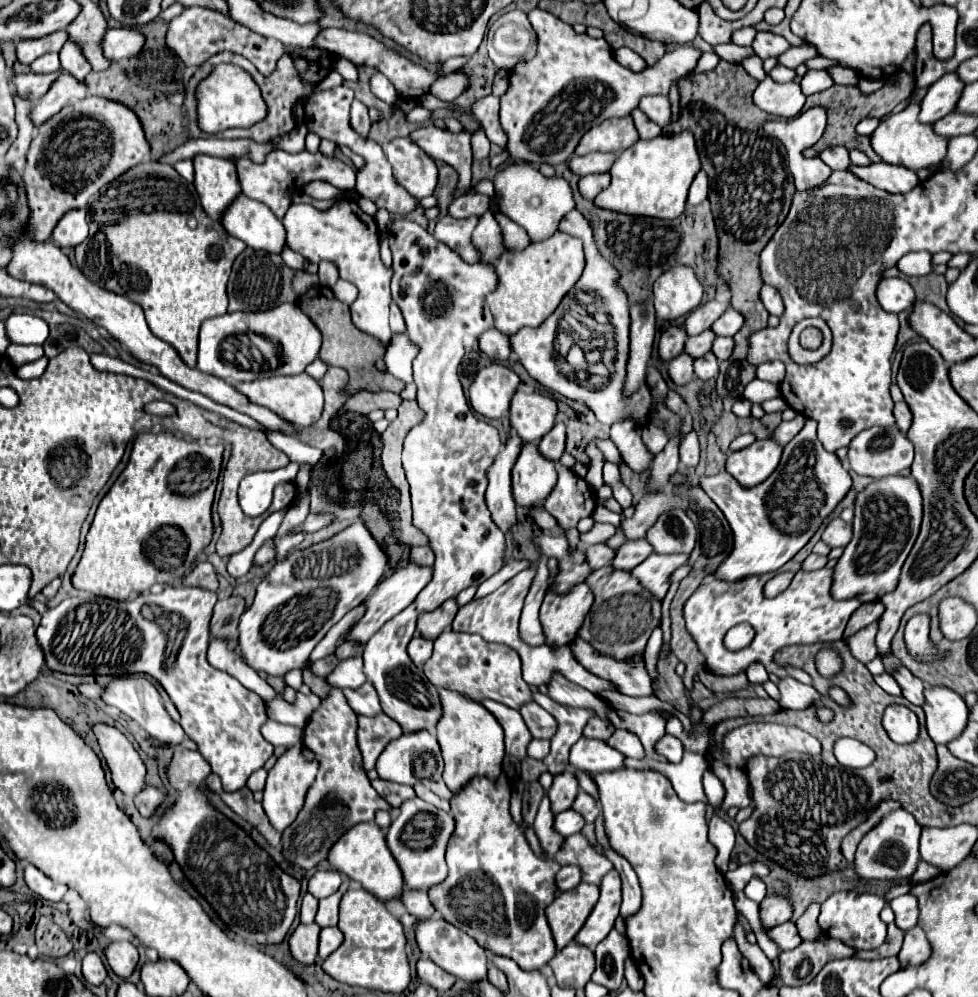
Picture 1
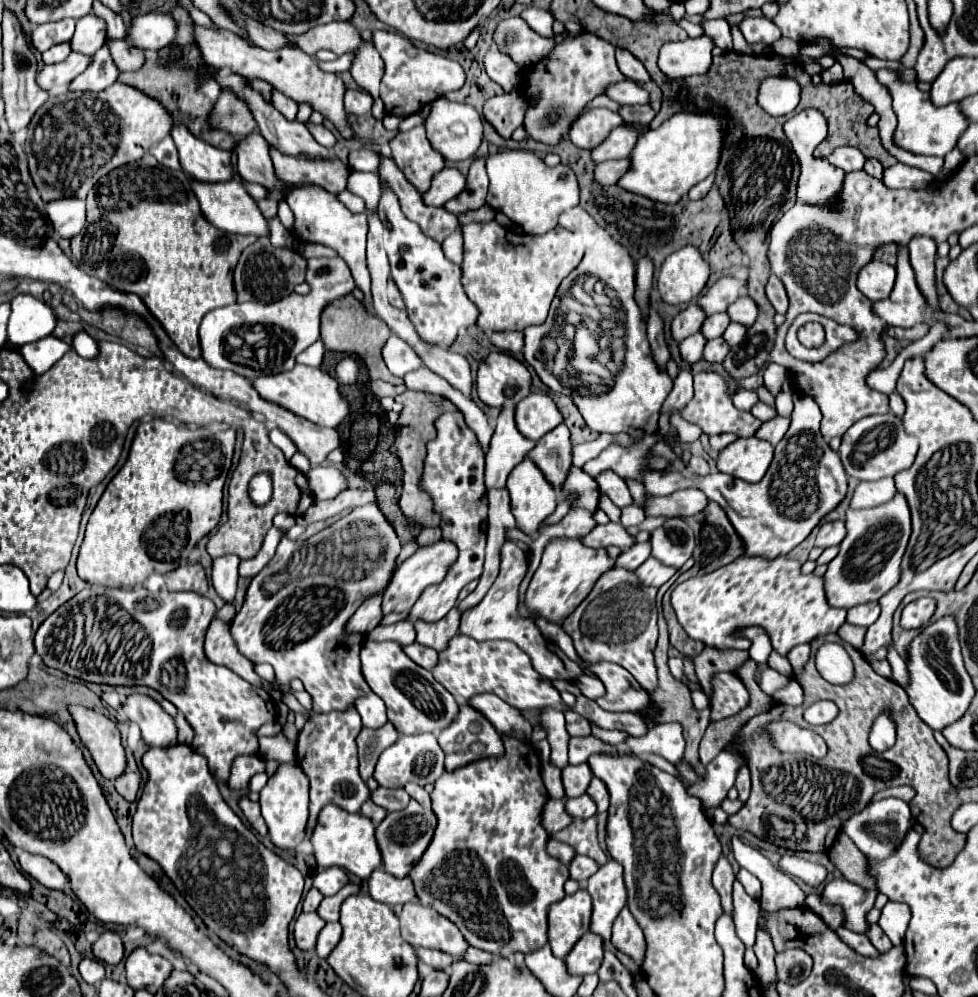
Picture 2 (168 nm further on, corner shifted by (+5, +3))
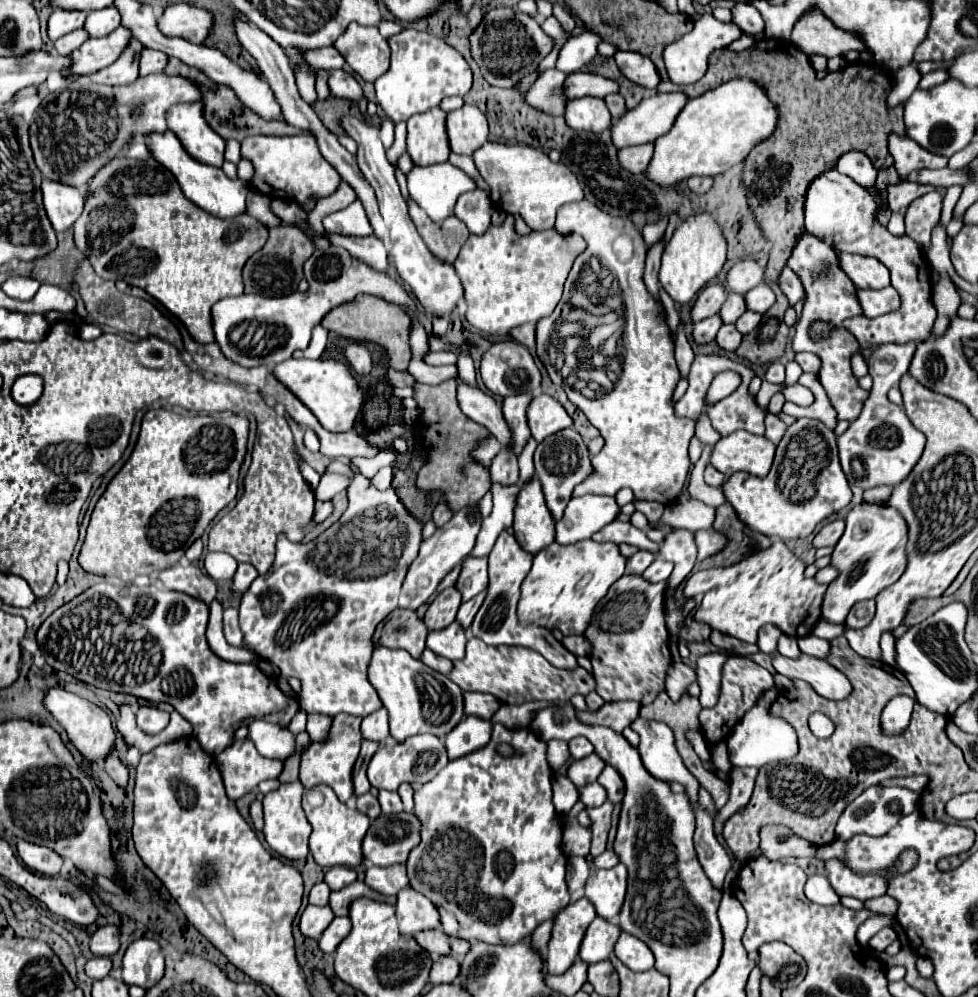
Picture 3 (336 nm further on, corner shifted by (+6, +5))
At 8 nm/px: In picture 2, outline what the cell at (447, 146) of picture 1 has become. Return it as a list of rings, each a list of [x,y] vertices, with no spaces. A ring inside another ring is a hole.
[[[440,97],[430,104],[430,115],[426,117],[426,135],[430,145],[446,159],[446,161],[462,161],[476,153],[482,143],[482,117],[470,107],[460,103],[450,103]]]

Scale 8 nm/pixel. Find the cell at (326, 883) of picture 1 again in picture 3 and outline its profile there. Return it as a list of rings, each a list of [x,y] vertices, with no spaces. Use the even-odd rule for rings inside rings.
[[[331,867],[325,875],[325,883],[329,883],[331,891],[337,891],[337,889],[343,889],[345,885],[353,883],[357,879],[357,873],[355,869],[351,867]]]

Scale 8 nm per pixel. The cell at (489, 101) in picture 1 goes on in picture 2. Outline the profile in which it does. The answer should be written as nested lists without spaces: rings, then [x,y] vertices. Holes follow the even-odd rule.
[[[520,91],[496,95],[484,103],[484,119],[496,129],[500,137],[510,139],[512,131],[522,125],[526,105],[528,101]]]

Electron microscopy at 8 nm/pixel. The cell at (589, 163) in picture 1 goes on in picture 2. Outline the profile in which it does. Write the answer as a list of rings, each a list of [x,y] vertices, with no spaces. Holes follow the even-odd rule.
[[[626,127],[614,129],[606,137],[606,141],[602,141],[602,145],[592,149],[592,161],[602,163],[610,159],[626,159],[630,155],[630,149],[634,147],[636,137],[638,133],[634,133],[634,129],[626,129]]]

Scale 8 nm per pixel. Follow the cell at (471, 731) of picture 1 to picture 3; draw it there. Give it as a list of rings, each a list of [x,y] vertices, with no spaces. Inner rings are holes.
[[[465,717],[461,719],[459,727],[447,735],[445,747],[449,759],[457,759],[485,747],[489,739],[491,739],[491,723],[485,723],[485,719],[477,717]]]

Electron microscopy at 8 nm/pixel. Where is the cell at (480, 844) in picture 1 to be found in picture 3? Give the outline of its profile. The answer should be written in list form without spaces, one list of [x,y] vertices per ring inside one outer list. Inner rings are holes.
[[[501,723],[493,725],[493,735],[491,741],[465,755],[459,759],[449,761],[449,765],[445,767],[445,771],[439,771],[439,775],[435,775],[429,783],[425,783],[419,791],[415,791],[415,815],[421,823],[421,841],[417,847],[411,849],[409,857],[407,857],[407,875],[409,875],[409,885],[423,893],[427,899],[431,899],[431,903],[437,907],[439,915],[441,915],[441,929],[447,935],[453,937],[461,937],[467,941],[485,941],[485,943],[493,943],[493,945],[515,945],[519,941],[523,941],[525,937],[529,937],[537,925],[541,925],[545,919],[553,917],[555,913],[559,913],[561,909],[565,909],[569,905],[569,891],[567,891],[567,883],[565,883],[565,873],[567,873],[567,855],[561,849],[561,841],[563,841],[563,821],[561,815],[555,813],[553,807],[553,791],[551,791],[551,777],[553,777],[553,769],[547,763],[547,741],[539,739],[537,735],[533,735],[531,727],[523,727],[523,729],[507,729]],[[499,743],[509,743],[513,745],[519,753],[511,759],[505,759],[497,753],[497,745]]]

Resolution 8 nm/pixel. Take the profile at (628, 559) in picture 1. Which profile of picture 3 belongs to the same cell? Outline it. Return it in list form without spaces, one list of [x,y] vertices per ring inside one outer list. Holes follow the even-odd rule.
[[[637,551],[633,557],[627,559],[627,567],[629,567],[629,573],[637,573],[641,575],[651,563],[653,563],[655,555],[649,553],[649,551]]]

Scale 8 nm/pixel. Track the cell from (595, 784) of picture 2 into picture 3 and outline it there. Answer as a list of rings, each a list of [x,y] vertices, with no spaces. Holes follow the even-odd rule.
[[[607,765],[603,769],[603,773],[599,775],[597,781],[607,789],[607,797],[609,797],[611,803],[619,803],[623,799],[623,795],[625,795],[625,783],[623,783],[623,777],[619,777],[619,773],[617,773],[615,767]],[[619,787],[621,787],[621,793],[619,793]]]

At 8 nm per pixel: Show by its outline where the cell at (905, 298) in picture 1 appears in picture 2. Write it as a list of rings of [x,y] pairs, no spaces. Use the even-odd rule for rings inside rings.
[[[874,259],[858,275],[858,289],[870,301],[884,301],[890,297],[894,289],[894,281],[896,281],[896,269]]]

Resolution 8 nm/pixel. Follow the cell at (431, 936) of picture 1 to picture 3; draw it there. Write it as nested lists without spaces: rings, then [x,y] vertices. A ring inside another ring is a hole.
[[[405,887],[397,895],[397,921],[399,921],[399,931],[403,935],[415,935],[417,931],[425,929],[437,929],[441,927],[439,923],[439,913],[429,899],[411,887]]]

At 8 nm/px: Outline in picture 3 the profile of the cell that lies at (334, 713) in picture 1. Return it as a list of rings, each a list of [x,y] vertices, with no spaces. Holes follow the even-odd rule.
[[[335,715],[333,725],[329,731],[329,739],[325,743],[311,743],[311,747],[301,755],[301,773],[299,779],[305,789],[311,789],[319,783],[325,783],[333,787],[337,797],[345,803],[347,799],[353,797],[353,781],[351,781],[351,771],[355,765],[355,759],[361,749],[361,717],[353,715]]]

